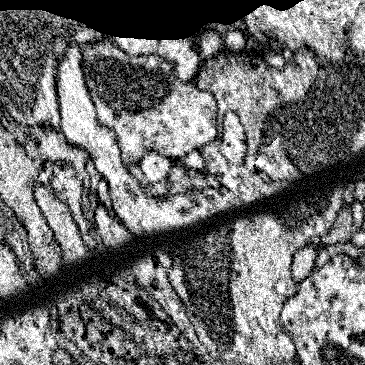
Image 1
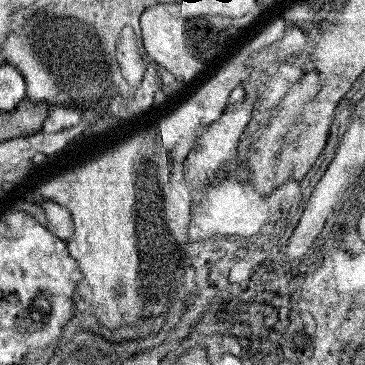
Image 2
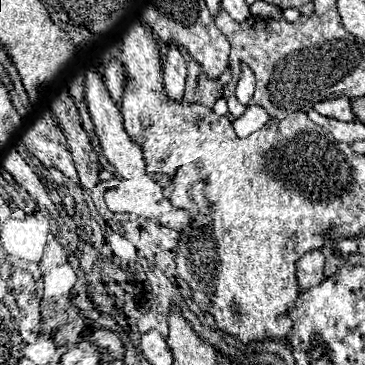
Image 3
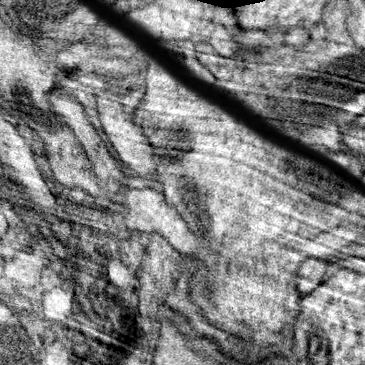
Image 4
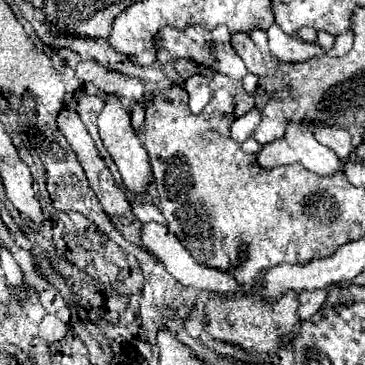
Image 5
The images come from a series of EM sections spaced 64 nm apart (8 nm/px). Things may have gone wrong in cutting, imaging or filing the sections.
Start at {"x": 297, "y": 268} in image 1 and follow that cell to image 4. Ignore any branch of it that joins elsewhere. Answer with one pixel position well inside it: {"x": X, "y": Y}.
{"x": 311, "y": 274}

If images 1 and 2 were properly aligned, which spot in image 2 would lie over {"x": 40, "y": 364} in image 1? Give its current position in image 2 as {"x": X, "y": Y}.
{"x": 318, "y": 345}

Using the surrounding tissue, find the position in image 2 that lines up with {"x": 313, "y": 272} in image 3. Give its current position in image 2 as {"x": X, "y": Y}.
{"x": 52, "y": 221}

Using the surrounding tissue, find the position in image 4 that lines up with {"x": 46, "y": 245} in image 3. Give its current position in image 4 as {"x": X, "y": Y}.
{"x": 38, "y": 274}

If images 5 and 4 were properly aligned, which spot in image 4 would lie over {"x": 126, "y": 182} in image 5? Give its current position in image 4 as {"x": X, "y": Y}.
{"x": 122, "y": 155}

